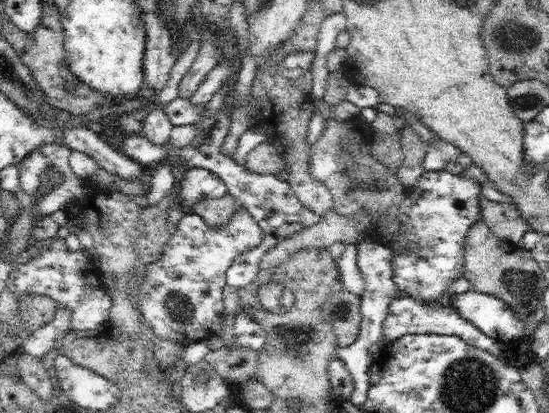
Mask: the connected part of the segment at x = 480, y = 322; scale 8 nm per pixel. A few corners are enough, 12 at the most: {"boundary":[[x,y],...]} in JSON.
{"boundary":[[451,296],[462,318],[500,343],[526,335],[524,320],[496,296]]}

